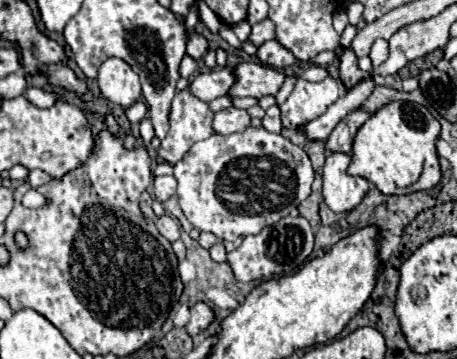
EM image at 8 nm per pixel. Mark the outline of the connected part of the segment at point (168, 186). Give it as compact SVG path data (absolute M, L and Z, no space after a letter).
M156 176L154 178L154 196L158 202L168 200L176 194L176 178L174 176Z

